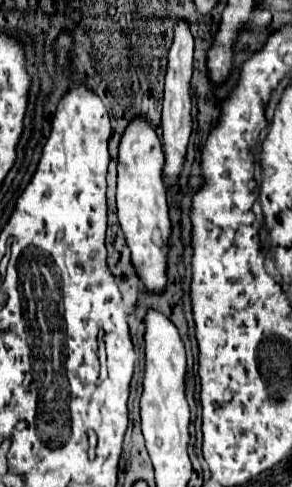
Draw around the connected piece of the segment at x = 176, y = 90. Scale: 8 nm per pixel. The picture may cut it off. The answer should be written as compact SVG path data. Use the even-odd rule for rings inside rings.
M177 19L173 25L173 43L169 47L169 65L165 75L165 97L163 97L163 151L165 151L165 171L167 185L173 185L177 181L177 175L183 169L185 149L191 135L191 93L189 93L189 81L193 73L193 35L189 29L189 23L185 19Z

